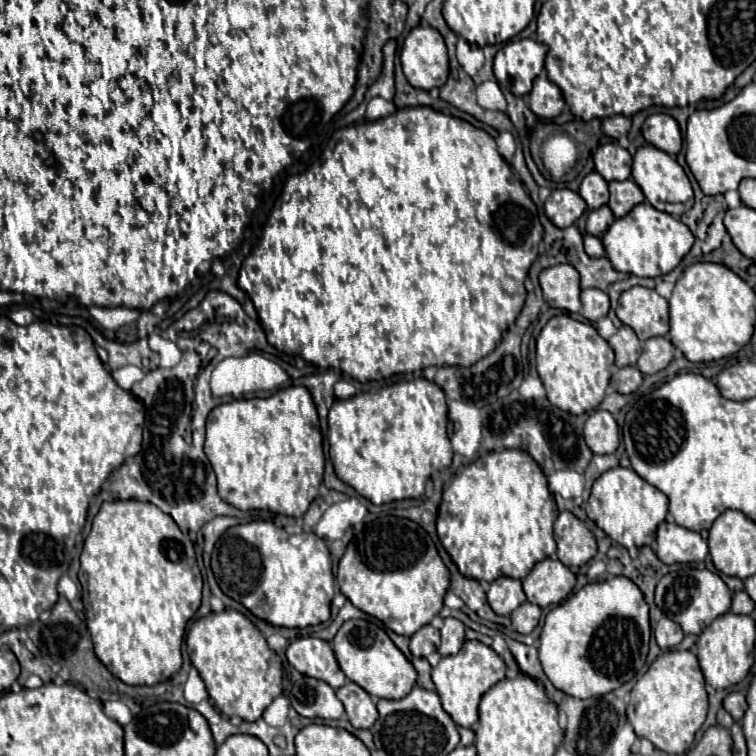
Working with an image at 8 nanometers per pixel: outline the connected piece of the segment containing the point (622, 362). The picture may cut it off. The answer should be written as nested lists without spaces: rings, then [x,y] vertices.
[[[620,326],[618,332],[608,340],[608,344],[612,346],[614,354],[616,354],[616,366],[636,366],[636,360],[642,352],[640,340],[636,338],[634,330],[630,326]]]

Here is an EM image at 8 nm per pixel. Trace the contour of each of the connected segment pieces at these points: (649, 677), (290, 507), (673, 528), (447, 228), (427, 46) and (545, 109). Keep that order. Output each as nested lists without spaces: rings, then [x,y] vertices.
[[[686,650],[662,652],[648,668],[648,672],[636,682],[630,692],[630,704],[626,706],[628,722],[636,736],[646,738],[654,748],[668,754],[686,754],[692,746],[696,732],[706,720],[708,694],[704,688],[704,676],[698,658]]]
[[[304,386],[282,388],[270,398],[232,400],[216,406],[206,422],[204,452],[216,472],[218,494],[222,500],[240,510],[270,510],[292,518],[304,516],[312,500],[318,496],[326,462],[318,412],[310,392]]]
[[[666,520],[658,526],[656,556],[664,564],[702,562],[708,556],[708,544],[698,532],[692,532],[674,524],[672,520]]]
[[[416,106],[400,108],[392,116],[376,122],[340,128],[332,134],[320,156],[306,154],[308,152],[296,150],[292,164],[282,172],[282,176],[278,176],[278,180],[274,180],[274,188],[270,188],[268,198],[272,202],[272,196],[276,196],[276,204],[268,216],[264,236],[258,248],[244,260],[242,278],[238,280],[238,286],[252,298],[258,310],[268,342],[284,354],[302,356],[306,362],[324,370],[340,370],[358,382],[382,380],[394,374],[414,374],[430,366],[470,366],[486,358],[524,306],[524,280],[528,276],[528,268],[538,258],[538,244],[542,240],[538,210],[526,194],[520,178],[516,178],[510,164],[500,156],[494,138],[460,118],[446,116],[428,106]]]
[[[416,26],[404,40],[400,60],[404,76],[414,88],[442,88],[448,80],[448,52],[436,28]]]
[[[542,72],[534,80],[534,88],[530,92],[530,108],[540,118],[556,118],[562,114],[566,102],[560,88],[548,80],[546,72]]]

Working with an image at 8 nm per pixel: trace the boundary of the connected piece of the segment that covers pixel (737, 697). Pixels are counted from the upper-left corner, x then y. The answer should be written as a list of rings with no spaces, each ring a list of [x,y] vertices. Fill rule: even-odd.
[[[730,692],[726,698],[724,698],[724,708],[732,714],[732,718],[736,722],[742,720],[748,704],[746,704],[746,696],[742,692]]]

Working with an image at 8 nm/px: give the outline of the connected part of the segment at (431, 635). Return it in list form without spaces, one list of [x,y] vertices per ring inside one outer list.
[[[426,624],[410,638],[410,652],[416,658],[426,658],[438,648],[438,644],[440,644],[440,632],[430,624]]]

